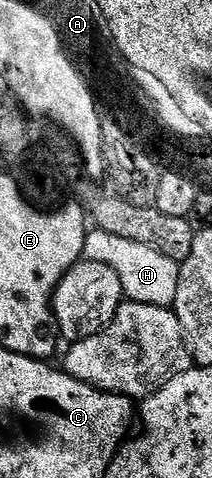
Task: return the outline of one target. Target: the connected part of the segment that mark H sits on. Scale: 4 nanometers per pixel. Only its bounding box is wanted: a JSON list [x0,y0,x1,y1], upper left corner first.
[83,228,180,306]

